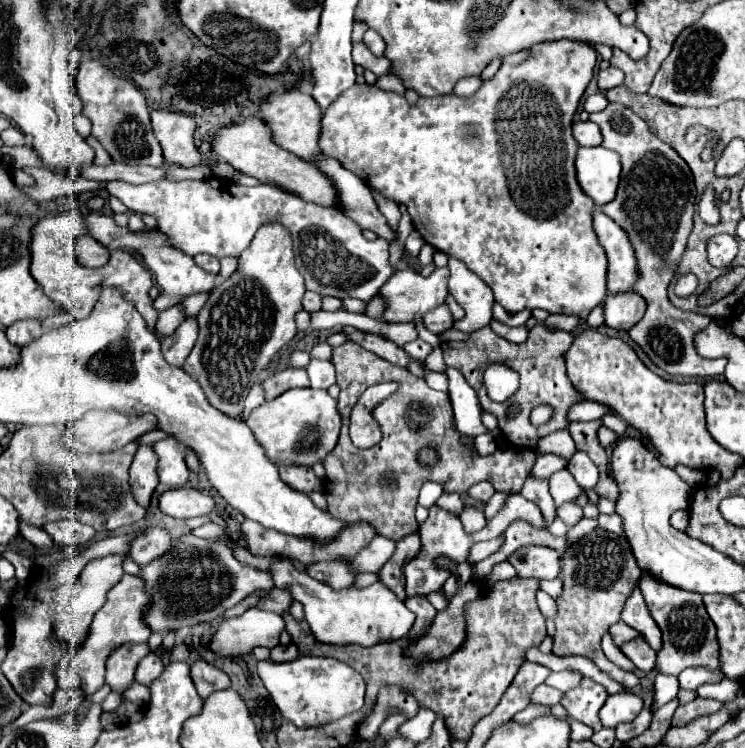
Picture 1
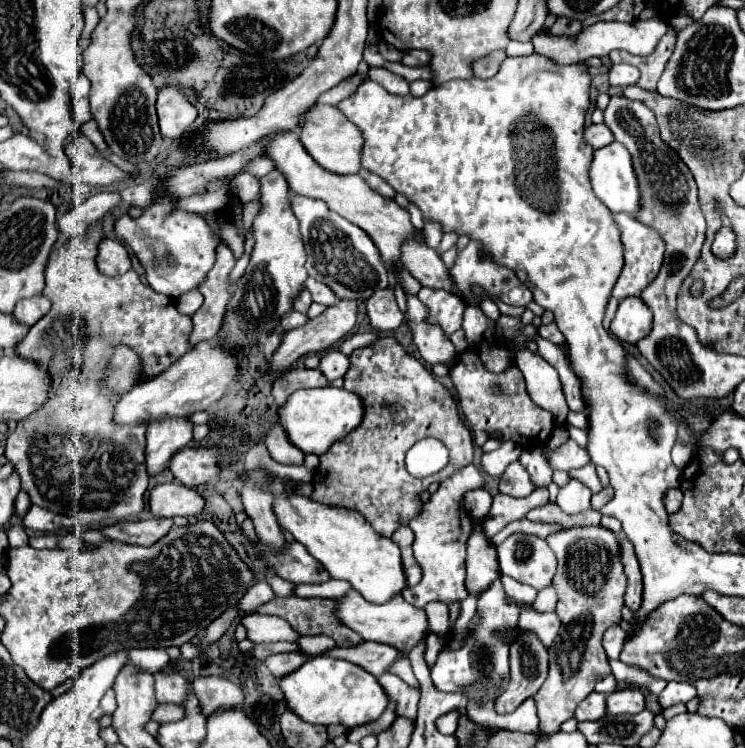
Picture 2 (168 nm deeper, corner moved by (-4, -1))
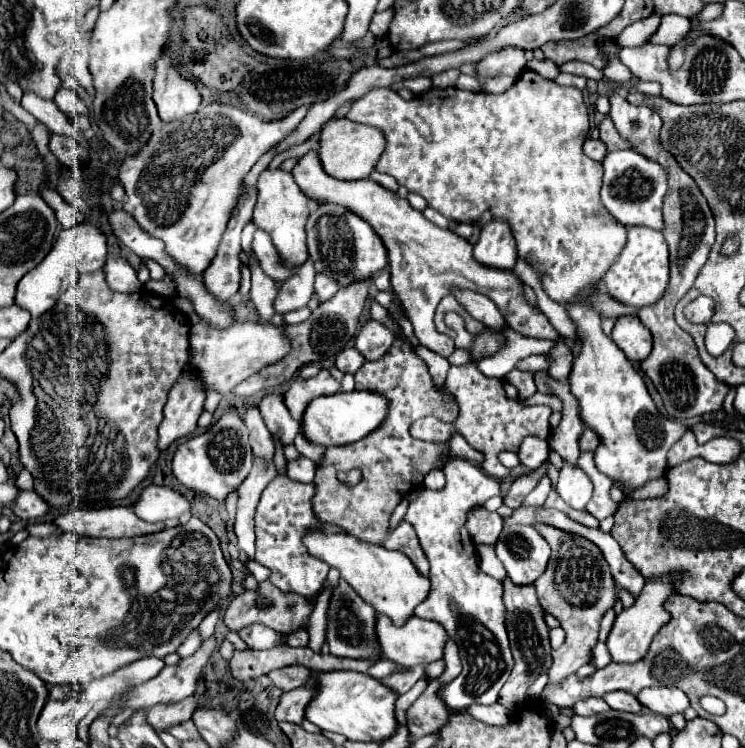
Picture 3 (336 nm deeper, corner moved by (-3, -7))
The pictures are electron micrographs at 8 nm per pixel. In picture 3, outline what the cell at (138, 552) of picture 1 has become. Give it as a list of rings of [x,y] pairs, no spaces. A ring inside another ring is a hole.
[[[130,507],[106,509],[74,509],[54,519],[54,523],[70,533],[86,537],[138,537],[164,529],[164,523],[146,523],[134,515]]]

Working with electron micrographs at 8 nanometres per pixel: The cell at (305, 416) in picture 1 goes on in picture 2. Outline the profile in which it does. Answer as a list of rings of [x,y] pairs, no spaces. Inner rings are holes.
[[[321,387],[321,389],[299,389],[289,401],[279,409],[279,421],[287,429],[291,443],[299,447],[303,453],[323,455],[333,443],[341,441],[347,433],[357,429],[363,421],[363,401],[359,395],[339,389],[339,387]]]

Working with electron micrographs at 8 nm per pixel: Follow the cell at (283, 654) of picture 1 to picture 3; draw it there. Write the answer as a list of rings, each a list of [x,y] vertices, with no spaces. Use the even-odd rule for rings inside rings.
[[[290,665],[284,669],[274,669],[268,673],[268,677],[274,681],[276,687],[280,687],[282,691],[292,691],[302,687],[302,683],[308,681],[310,671],[306,667],[298,667],[298,665]]]

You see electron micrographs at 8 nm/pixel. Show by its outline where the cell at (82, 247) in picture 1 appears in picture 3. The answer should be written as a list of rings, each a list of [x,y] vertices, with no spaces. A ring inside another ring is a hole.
[[[108,255],[104,265],[106,283],[118,293],[136,293],[142,291],[142,283],[136,277],[136,269],[120,255]]]

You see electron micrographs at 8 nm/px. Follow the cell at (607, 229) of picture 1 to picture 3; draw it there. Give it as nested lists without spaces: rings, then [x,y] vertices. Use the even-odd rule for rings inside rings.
[[[650,227],[626,229],[628,229],[626,247],[622,249],[620,257],[604,277],[604,291],[624,305],[644,307],[656,303],[668,285],[668,245],[664,241],[664,235]]]

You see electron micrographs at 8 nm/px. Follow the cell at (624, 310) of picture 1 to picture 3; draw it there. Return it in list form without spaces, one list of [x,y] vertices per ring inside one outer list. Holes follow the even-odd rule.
[[[620,315],[616,319],[612,341],[630,361],[642,361],[652,351],[652,335],[636,315]]]

